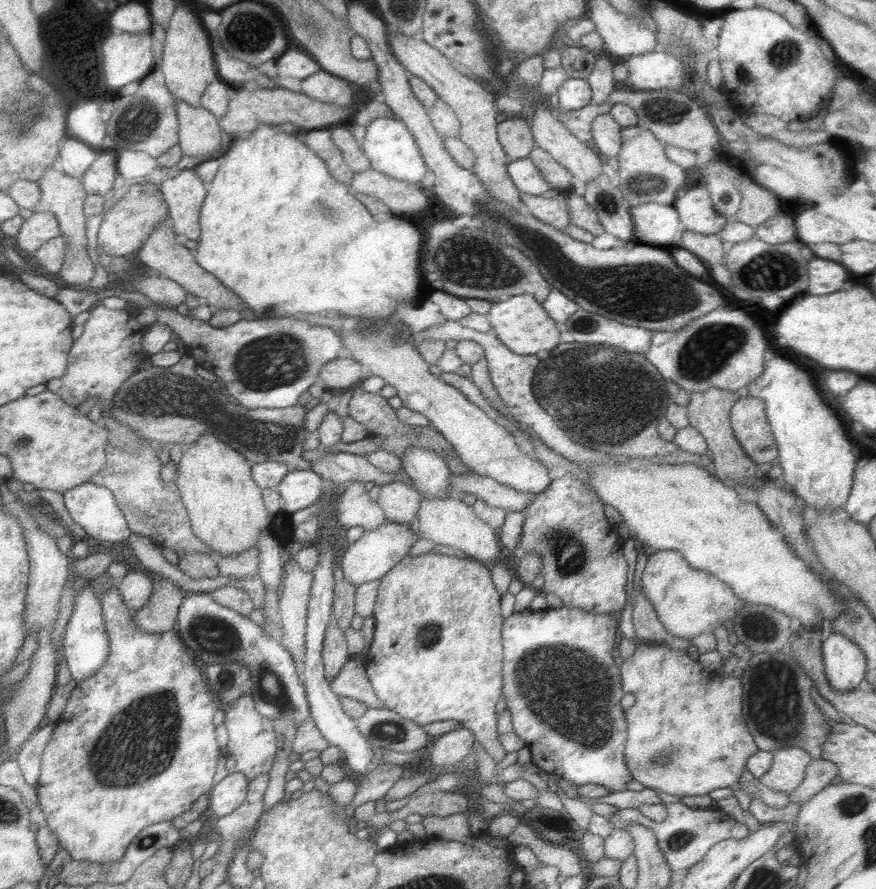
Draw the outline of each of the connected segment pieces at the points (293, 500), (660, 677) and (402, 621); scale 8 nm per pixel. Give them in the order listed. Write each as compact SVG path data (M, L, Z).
M313 470L287 472L285 478L275 488L283 500L281 512L293 514L301 508L317 504L319 496L323 494L323 488L325 488L325 480Z
M643 642L619 670L623 692L635 696L635 706L625 712L625 766L635 782L677 798L707 796L715 788L739 784L747 760L759 752L743 718L739 676L707 672L683 650Z
M437 554L403 556L381 580L377 602L373 608L375 632L369 652L365 654L367 678L385 704L387 710L401 714L401 718L413 720L419 726L457 720L463 728L475 734L475 744L481 744L485 752L499 764L505 758L505 750L497 734L495 702L501 696L501 628L503 618L499 614L499 598L491 570L473 558L455 558Z

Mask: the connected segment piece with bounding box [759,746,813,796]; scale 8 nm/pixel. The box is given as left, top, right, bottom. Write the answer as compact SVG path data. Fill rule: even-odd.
M777 748L777 752L773 752L771 768L759 778L759 784L789 796L803 782L811 760L813 758L803 748Z

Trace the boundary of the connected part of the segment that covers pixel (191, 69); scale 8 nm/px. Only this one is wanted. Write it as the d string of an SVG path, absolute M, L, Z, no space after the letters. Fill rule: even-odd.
M177 2L177 8L169 20L169 28L165 34L165 46L163 46L163 60L157 66L161 82L167 86L167 92L173 96L175 102L185 102L191 106L201 106L201 94L203 90L219 80L213 48L209 40L209 30L203 28L203 22L199 20L199 14L193 14L185 4Z

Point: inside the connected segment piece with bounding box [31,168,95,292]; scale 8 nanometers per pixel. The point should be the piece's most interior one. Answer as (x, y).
(62, 195)

